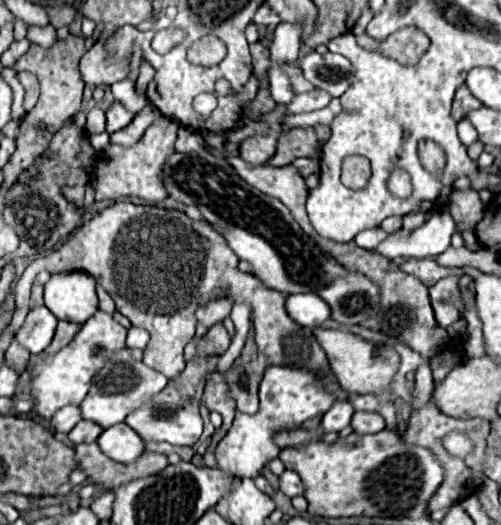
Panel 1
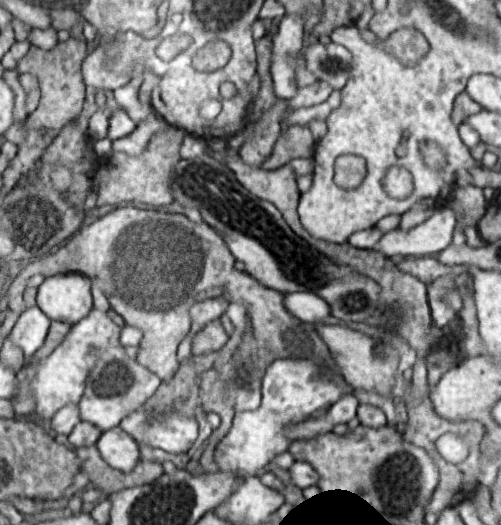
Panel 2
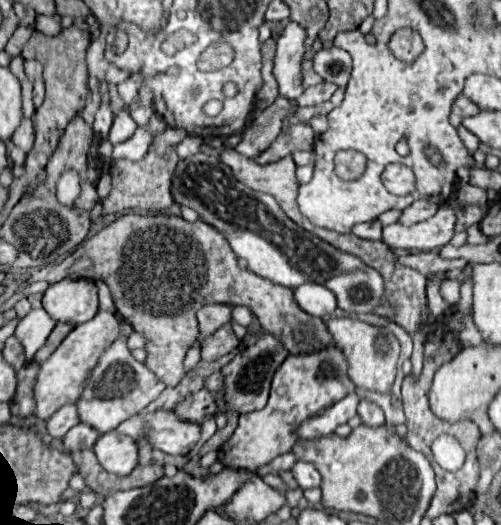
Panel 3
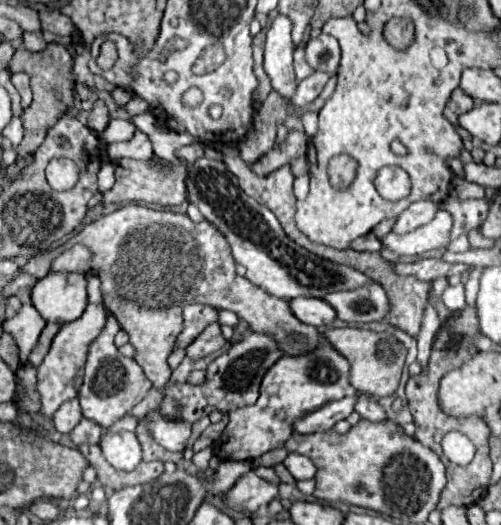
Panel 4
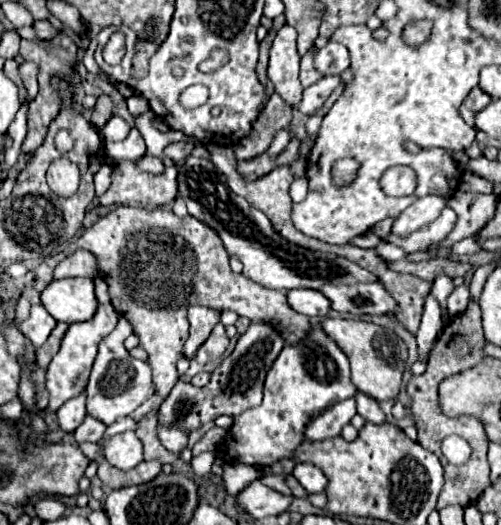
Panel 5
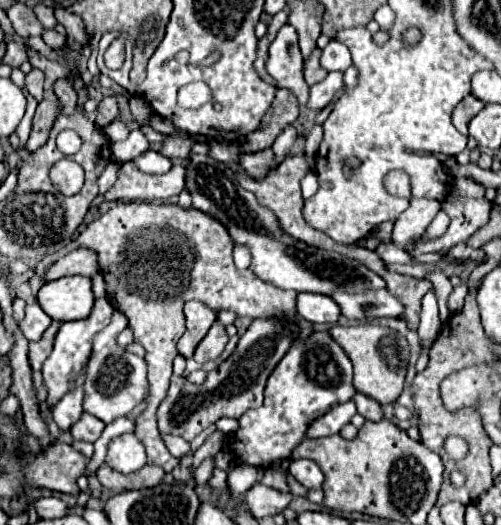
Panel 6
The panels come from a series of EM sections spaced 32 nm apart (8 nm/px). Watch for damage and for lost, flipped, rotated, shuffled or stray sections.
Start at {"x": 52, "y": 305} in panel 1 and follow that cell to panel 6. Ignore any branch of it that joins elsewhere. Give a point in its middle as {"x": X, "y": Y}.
{"x": 68, "y": 299}

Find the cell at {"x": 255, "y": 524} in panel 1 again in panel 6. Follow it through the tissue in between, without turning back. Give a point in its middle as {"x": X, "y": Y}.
{"x": 262, "y": 501}

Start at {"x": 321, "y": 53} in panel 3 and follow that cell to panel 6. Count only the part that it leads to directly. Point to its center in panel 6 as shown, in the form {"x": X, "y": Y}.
{"x": 336, "y": 58}

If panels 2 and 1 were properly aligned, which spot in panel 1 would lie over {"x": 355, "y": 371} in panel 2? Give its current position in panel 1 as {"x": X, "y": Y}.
{"x": 352, "y": 377}

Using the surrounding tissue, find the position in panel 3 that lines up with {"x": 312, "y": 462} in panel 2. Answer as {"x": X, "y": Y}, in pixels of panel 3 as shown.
{"x": 313, "y": 462}

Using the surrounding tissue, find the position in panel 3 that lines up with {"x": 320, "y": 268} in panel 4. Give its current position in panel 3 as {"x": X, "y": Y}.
{"x": 324, "y": 252}

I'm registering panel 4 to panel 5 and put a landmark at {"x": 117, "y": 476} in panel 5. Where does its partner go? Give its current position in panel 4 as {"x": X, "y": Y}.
{"x": 119, "y": 477}

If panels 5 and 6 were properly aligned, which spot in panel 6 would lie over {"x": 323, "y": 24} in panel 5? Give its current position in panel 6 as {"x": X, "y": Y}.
{"x": 324, "y": 24}

